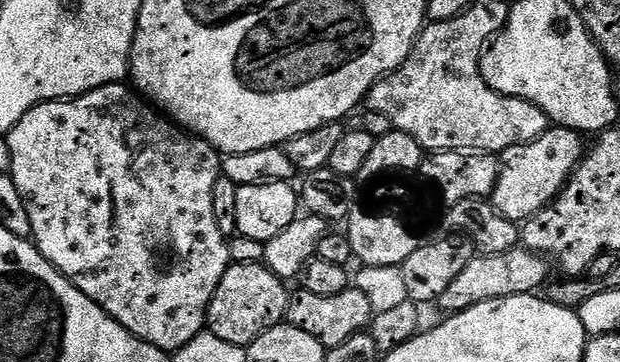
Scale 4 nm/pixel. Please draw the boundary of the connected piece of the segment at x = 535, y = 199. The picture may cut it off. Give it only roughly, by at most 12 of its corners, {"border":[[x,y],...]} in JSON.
{"border":[[553,126],[499,155],[493,207],[523,224],[569,183],[586,139]]}

